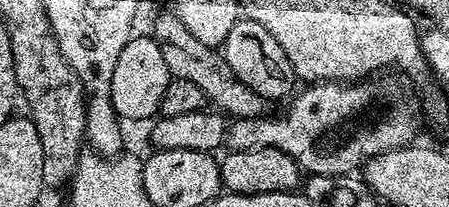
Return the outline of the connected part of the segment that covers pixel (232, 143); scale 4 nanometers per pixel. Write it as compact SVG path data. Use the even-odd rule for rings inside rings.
M375 75L350 83L321 81L306 86L304 93L296 92L290 98L291 106L280 117L236 117L227 126L225 145L230 152L280 149L285 151L304 174L341 175L362 170L370 157L385 151L400 149L412 144L419 133L419 105L411 98L407 85L398 76Z

